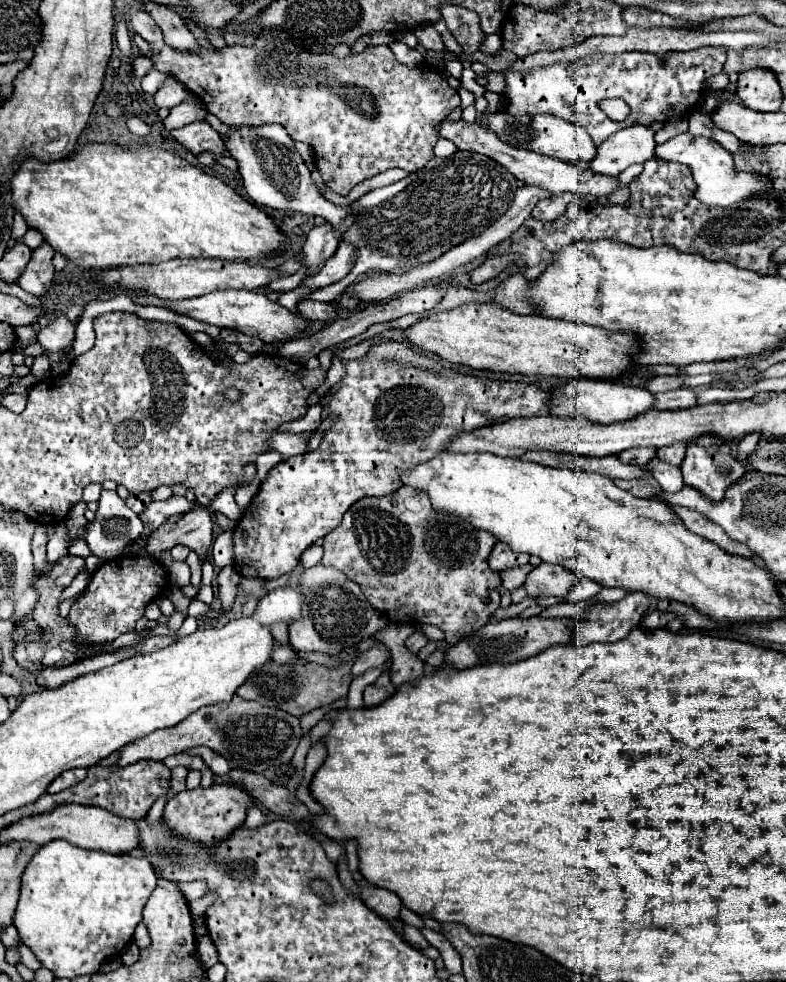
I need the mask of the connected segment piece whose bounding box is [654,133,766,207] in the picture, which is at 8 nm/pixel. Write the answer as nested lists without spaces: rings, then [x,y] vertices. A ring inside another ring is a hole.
[[[680,133],[672,137],[670,141],[658,145],[654,151],[654,157],[662,161],[672,161],[672,163],[682,163],[688,165],[694,177],[694,183],[698,185],[696,189],[696,199],[706,203],[706,205],[720,205],[720,207],[730,207],[736,203],[736,197],[752,197],[758,193],[758,189],[766,189],[766,181],[758,181],[758,177],[750,177],[750,173],[736,173],[732,165],[732,155],[714,139],[708,137],[696,137],[692,133]]]

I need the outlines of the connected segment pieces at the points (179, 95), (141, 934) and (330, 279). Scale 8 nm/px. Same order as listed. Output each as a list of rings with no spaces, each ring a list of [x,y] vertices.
[[[170,77],[170,79],[168,79],[166,83],[162,83],[162,87],[156,91],[154,103],[156,103],[158,107],[168,107],[168,109],[172,109],[172,107],[176,107],[178,103],[182,103],[188,95],[190,95],[190,91],[188,91],[180,81],[176,81],[174,77]]]
[[[140,923],[140,925],[136,927],[134,943],[136,943],[140,949],[144,949],[144,947],[148,947],[148,945],[150,945],[150,935],[148,935],[148,929],[146,929],[146,925],[144,925],[144,923]]]
[[[340,241],[338,251],[326,261],[322,271],[318,275],[308,277],[302,283],[310,289],[322,289],[326,285],[332,285],[350,273],[356,257],[358,257],[358,249],[354,249],[354,245],[348,245],[346,241]]]

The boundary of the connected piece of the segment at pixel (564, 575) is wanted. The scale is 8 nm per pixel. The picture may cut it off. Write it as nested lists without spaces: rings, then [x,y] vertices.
[[[540,563],[528,573],[524,585],[530,597],[550,597],[550,595],[564,597],[570,593],[576,581],[578,581],[578,575],[570,573],[562,565]]]

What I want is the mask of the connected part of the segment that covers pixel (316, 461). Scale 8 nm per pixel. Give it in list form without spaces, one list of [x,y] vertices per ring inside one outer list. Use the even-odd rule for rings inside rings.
[[[388,341],[388,343],[382,343],[382,345],[372,345],[372,349],[368,351],[368,355],[356,359],[356,361],[344,361],[346,365],[346,377],[340,381],[340,387],[332,393],[330,397],[330,415],[336,415],[338,421],[334,423],[332,429],[328,429],[324,433],[324,439],[320,443],[318,449],[306,453],[306,455],[296,455],[296,457],[290,457],[286,461],[282,461],[280,465],[276,465],[274,469],[270,469],[268,477],[262,481],[256,497],[252,499],[252,503],[248,505],[246,513],[240,517],[240,521],[236,523],[236,529],[234,529],[234,569],[242,575],[242,577],[258,577],[258,579],[276,579],[276,577],[282,577],[290,571],[294,571],[300,563],[300,555],[304,549],[308,549],[312,543],[316,543],[320,537],[326,537],[332,529],[336,529],[344,517],[344,513],[348,511],[348,507],[352,503],[356,503],[358,499],[366,497],[366,495],[388,495],[388,493],[394,493],[396,489],[402,487],[402,481],[400,481],[400,471],[410,471],[414,469],[416,465],[424,463],[424,461],[430,461],[434,455],[438,455],[444,445],[448,445],[450,437],[462,433],[462,431],[474,431],[474,429],[480,429],[486,425],[486,421],[492,421],[492,419],[516,419],[516,417],[534,417],[534,416],[546,416],[549,415],[548,403],[550,401],[550,394],[534,385],[524,385],[524,383],[516,383],[516,381],[488,381],[488,379],[478,379],[478,377],[468,377],[468,375],[460,375],[452,369],[446,369],[442,367],[440,363],[436,363],[434,359],[428,359],[428,357],[422,357],[418,353],[414,353],[408,345],[404,343],[394,343],[394,341]]]

